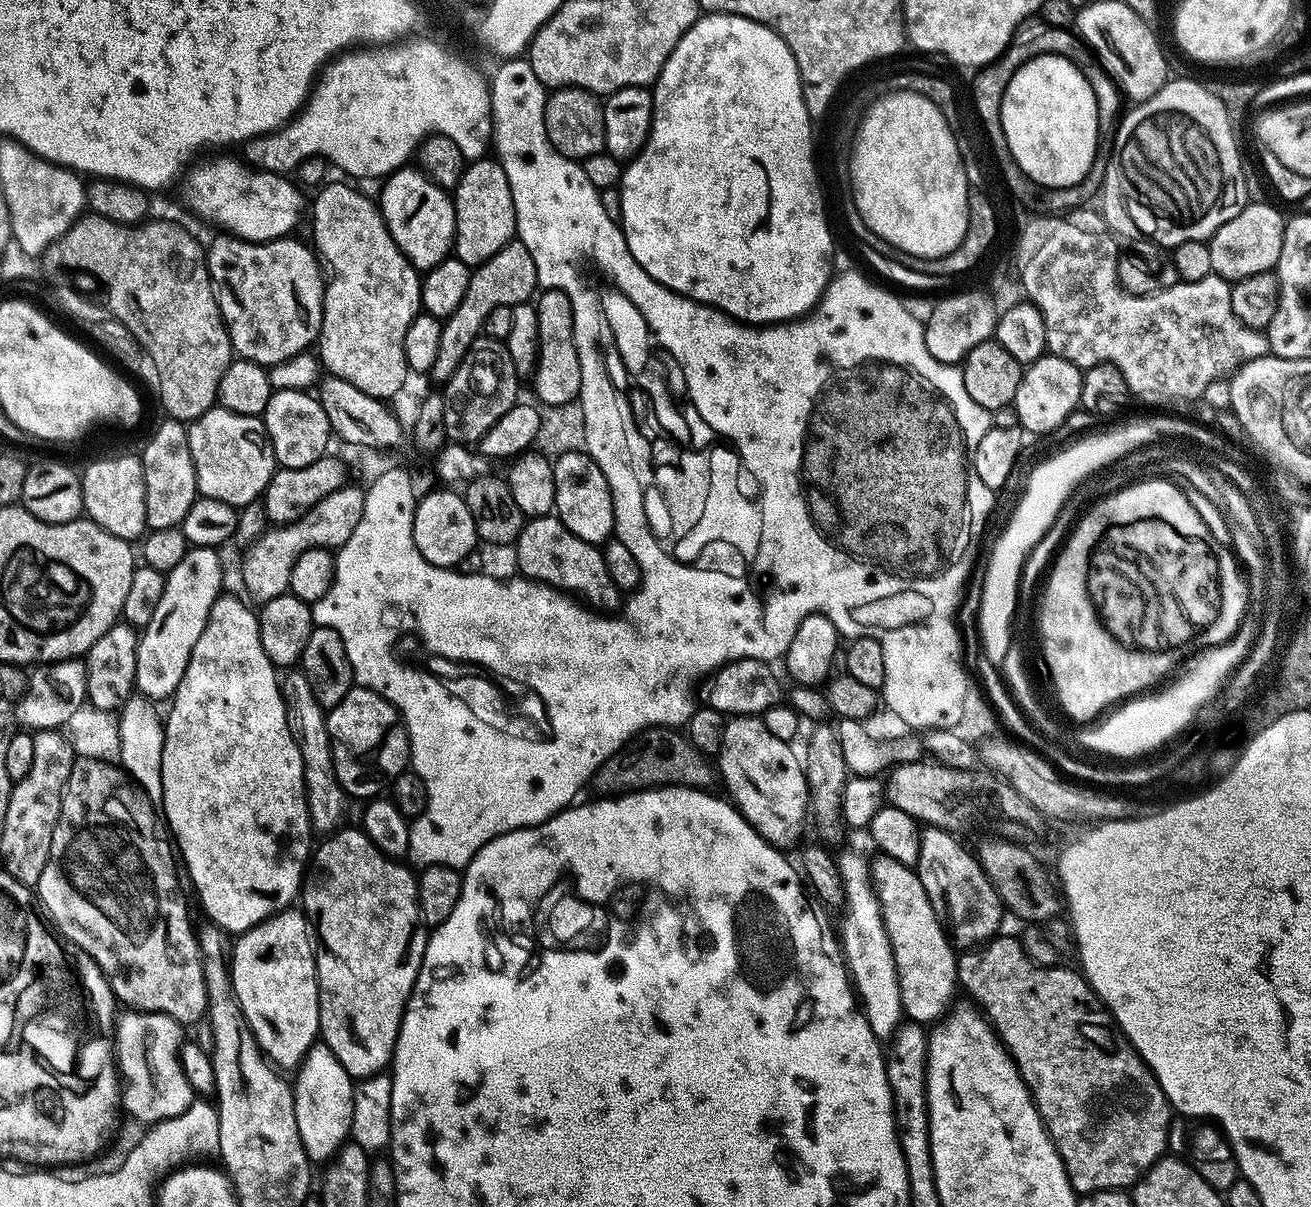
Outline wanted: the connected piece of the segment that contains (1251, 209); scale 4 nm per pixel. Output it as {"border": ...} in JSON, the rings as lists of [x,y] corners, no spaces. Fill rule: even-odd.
{"border":[[[1272,202],[1248,203],[1242,214],[1230,218],[1230,222],[1223,224],[1207,241],[1213,273],[1223,280],[1235,282],[1250,278],[1250,274],[1273,271],[1282,254],[1285,223],[1286,216],[1283,216]]]}

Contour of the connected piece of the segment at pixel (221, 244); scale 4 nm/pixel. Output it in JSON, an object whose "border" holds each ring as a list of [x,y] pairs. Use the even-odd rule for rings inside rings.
{"border":[[[220,234],[212,245],[207,245],[208,277],[212,279],[233,353],[239,359],[271,366],[286,362],[286,358],[294,358],[299,352],[309,351],[319,341],[326,276],[317,253],[307,243],[304,245],[302,241],[292,239],[257,242],[241,240],[231,234]]]}

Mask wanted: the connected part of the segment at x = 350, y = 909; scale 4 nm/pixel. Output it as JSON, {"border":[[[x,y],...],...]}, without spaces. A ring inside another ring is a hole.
{"border":[[[341,827],[339,830],[325,835],[324,840],[315,845],[310,856],[310,863],[306,868],[306,875],[302,880],[302,911],[308,917],[310,931],[314,941],[314,955],[316,958],[316,981],[320,987],[320,1035],[319,1039],[327,1046],[334,1058],[342,1062],[342,1066],[354,1078],[373,1076],[383,1073],[392,1063],[392,1051],[396,1048],[396,1039],[400,1033],[400,1023],[404,1017],[404,1008],[412,993],[414,982],[418,978],[420,963],[428,945],[429,929],[420,918],[420,907],[416,904],[416,876],[408,868],[403,868],[400,862],[389,858],[376,848],[376,843],[370,839],[359,827]]]}

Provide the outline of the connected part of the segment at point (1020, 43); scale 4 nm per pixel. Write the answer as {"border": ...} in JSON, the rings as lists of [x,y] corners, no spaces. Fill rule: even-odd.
{"border":[[[1039,18],[1029,19],[1020,25],[1020,28],[1012,35],[1012,41],[1008,48],[1002,50],[1002,54],[996,60],[984,65],[979,69],[976,77],[971,80],[972,104],[976,107],[976,116],[981,120],[982,128],[990,134],[1000,136],[1002,130],[1002,98],[1006,94],[1006,86],[1010,86],[1010,78],[1020,65],[1032,59],[1033,56],[1061,56],[1066,58],[1074,67],[1083,69],[1084,52],[1086,45],[1075,31],[1066,28],[1055,28]]]}

